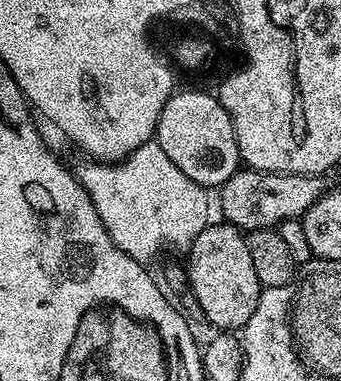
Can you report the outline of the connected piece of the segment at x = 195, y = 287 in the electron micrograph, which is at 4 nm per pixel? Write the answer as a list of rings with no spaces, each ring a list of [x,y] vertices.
[[[224,221],[214,222],[195,237],[191,248],[193,264],[187,267],[191,295],[197,299],[204,322],[214,323],[222,332],[244,329],[259,305],[262,293],[259,277],[255,277],[255,264],[251,261],[249,240],[240,227]]]

